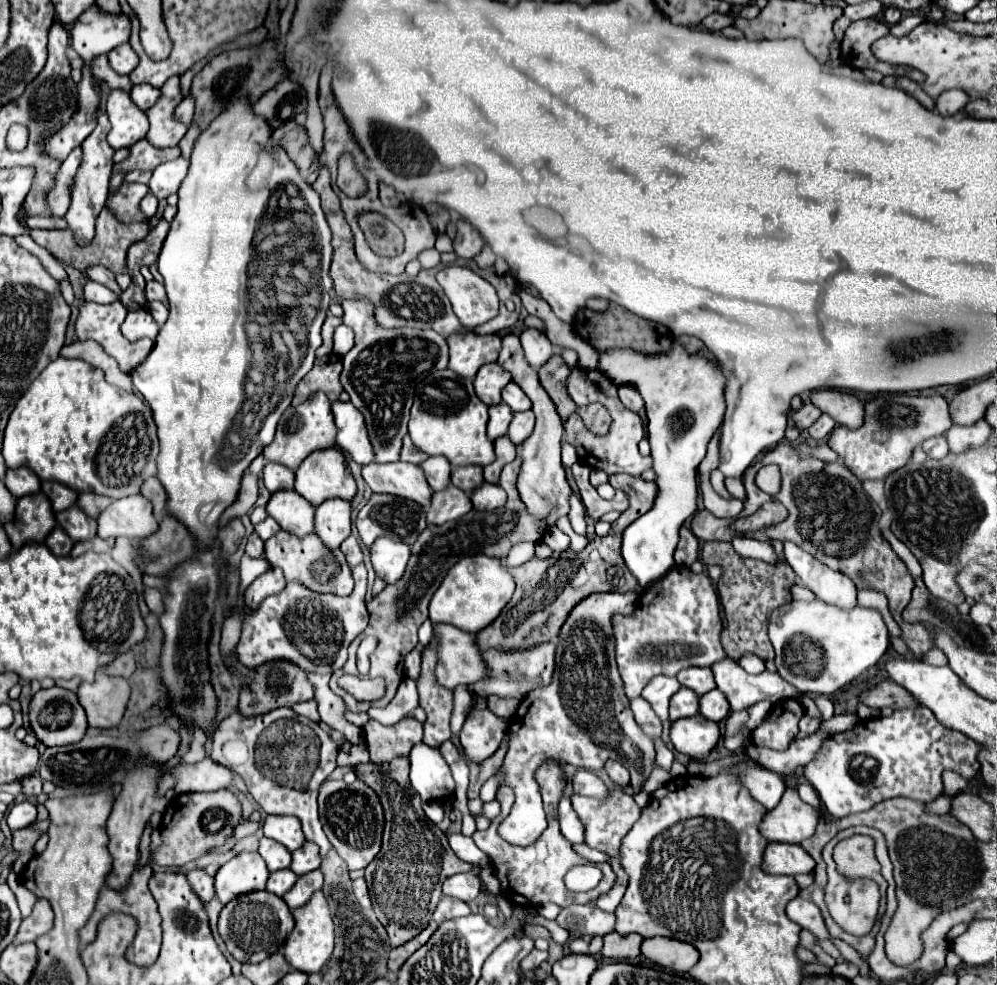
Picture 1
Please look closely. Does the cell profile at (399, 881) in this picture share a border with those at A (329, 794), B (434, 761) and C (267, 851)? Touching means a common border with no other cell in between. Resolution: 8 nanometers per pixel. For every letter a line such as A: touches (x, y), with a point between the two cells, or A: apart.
A: touches (383, 817)
B: touches (410, 782)
C: apart

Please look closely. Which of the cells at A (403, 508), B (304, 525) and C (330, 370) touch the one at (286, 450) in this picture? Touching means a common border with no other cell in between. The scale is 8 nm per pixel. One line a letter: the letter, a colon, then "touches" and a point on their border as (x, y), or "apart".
A: apart
B: apart
C: touches (312, 394)

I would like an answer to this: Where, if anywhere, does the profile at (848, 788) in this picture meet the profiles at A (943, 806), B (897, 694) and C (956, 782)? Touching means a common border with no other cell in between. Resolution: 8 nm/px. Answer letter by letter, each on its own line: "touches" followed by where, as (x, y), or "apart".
A: touches (935, 799)
B: touches (906, 707)
C: touches (954, 771)

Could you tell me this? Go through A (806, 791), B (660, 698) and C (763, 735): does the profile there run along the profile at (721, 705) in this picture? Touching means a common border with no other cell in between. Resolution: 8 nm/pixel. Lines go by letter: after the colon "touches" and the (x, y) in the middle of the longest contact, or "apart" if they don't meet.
A: apart
B: apart
C: apart

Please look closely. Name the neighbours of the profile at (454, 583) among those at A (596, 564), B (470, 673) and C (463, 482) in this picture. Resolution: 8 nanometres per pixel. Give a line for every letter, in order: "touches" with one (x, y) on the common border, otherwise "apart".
A: touches (507, 601)
B: touches (455, 626)
C: apart

